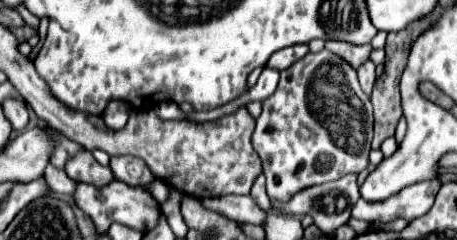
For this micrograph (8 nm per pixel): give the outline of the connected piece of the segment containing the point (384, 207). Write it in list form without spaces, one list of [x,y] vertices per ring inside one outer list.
[[[431,178],[417,182],[413,186],[405,186],[397,196],[391,196],[389,200],[377,204],[367,204],[363,198],[359,198],[359,202],[351,210],[351,218],[381,222],[381,224],[387,224],[395,218],[415,220],[425,212],[429,212],[439,188],[441,188],[441,180]]]

